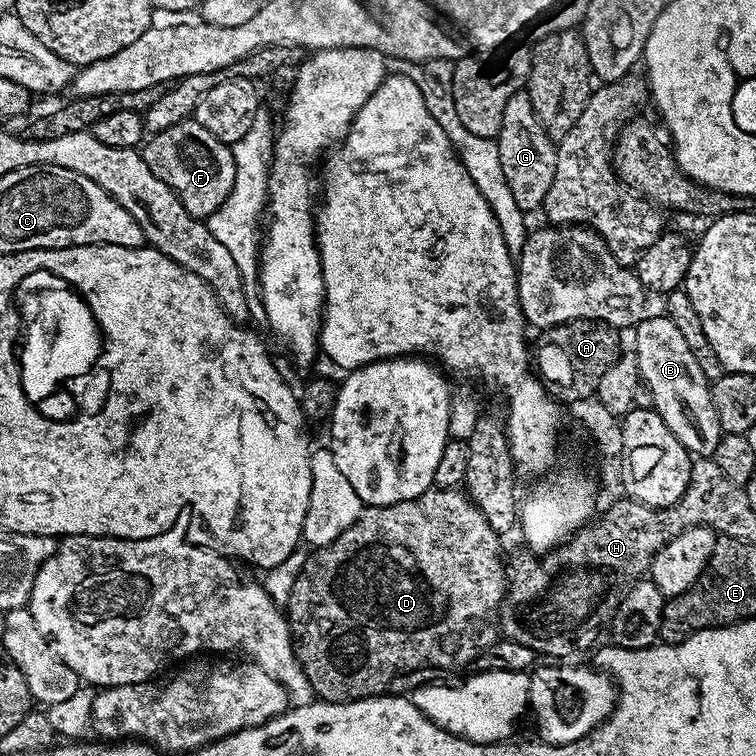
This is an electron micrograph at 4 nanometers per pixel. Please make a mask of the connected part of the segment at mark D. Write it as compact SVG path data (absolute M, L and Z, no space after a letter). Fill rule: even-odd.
M431 487L417 498L397 504L378 506L373 504L365 507L356 523L350 525L334 542L309 551L308 561L298 574L294 588L290 591L286 605L288 625L292 631L292 643L296 645L296 657L310 682L313 693L319 699L331 704L345 704L351 700L361 700L371 696L379 696L388 692L390 682L399 672L409 672L419 668L464 668L478 659L485 650L498 639L498 613L500 603L508 591L508 568L506 560L500 557L501 533L495 532L486 522L486 514L476 501L460 488Z

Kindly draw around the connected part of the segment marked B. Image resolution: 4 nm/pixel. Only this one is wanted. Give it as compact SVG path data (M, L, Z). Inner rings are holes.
M667 314L651 316L641 320L634 329L634 355L640 367L640 379L650 394L654 394L654 408L662 422L670 426L670 434L674 434L693 457L711 457L722 433L714 410L710 381L702 374L702 366L698 366L694 354L690 354L686 338L682 338L672 319Z

